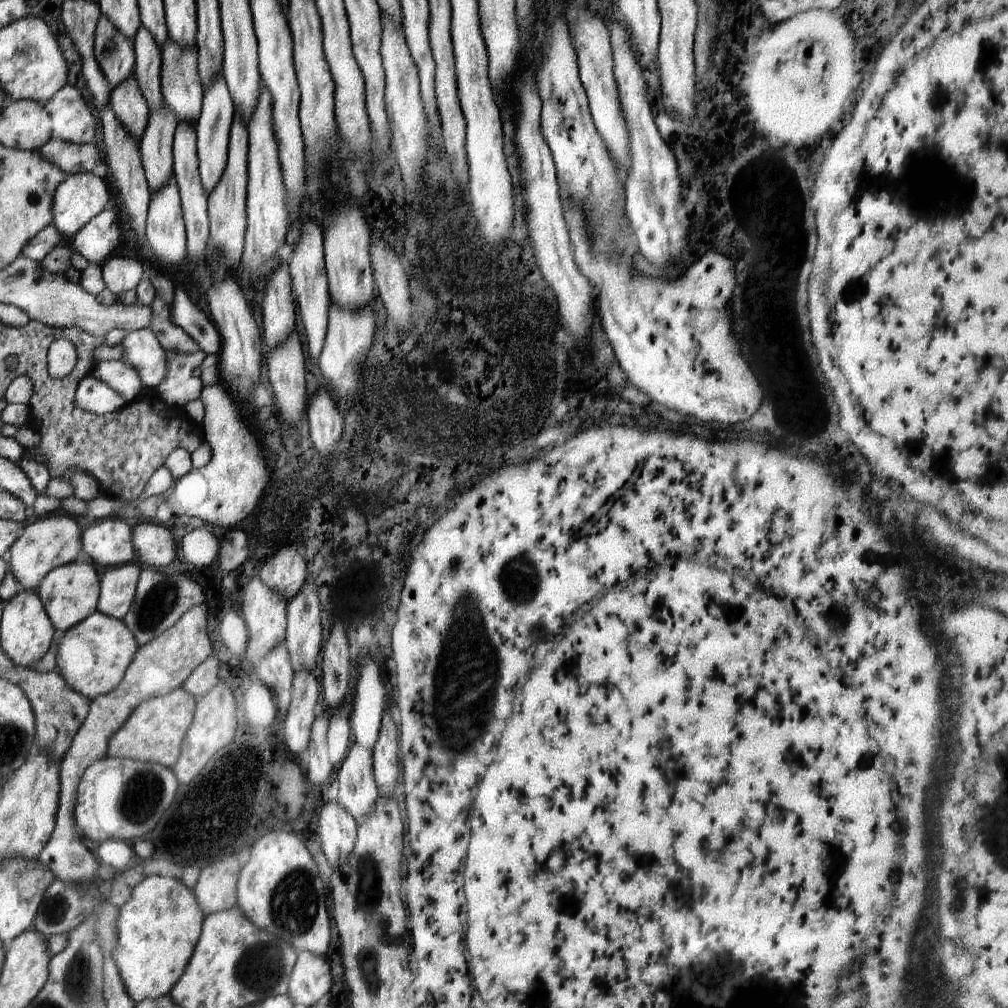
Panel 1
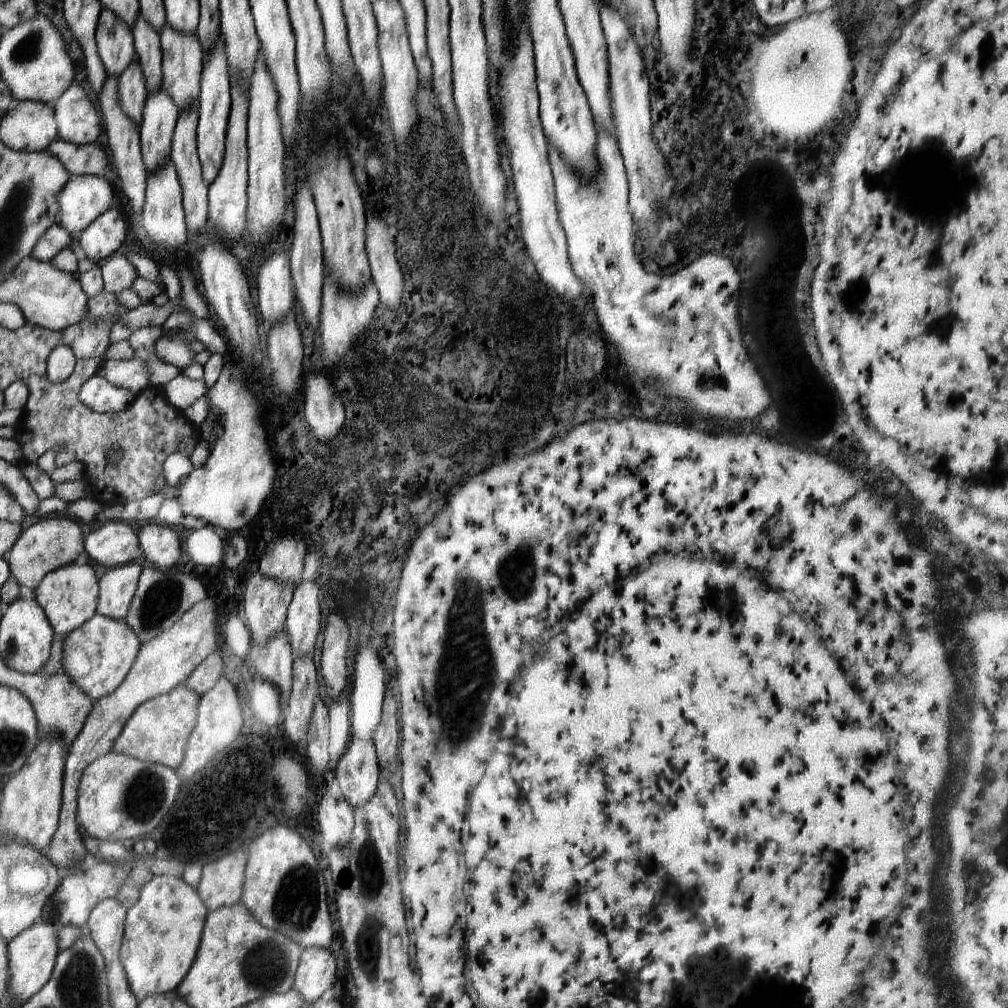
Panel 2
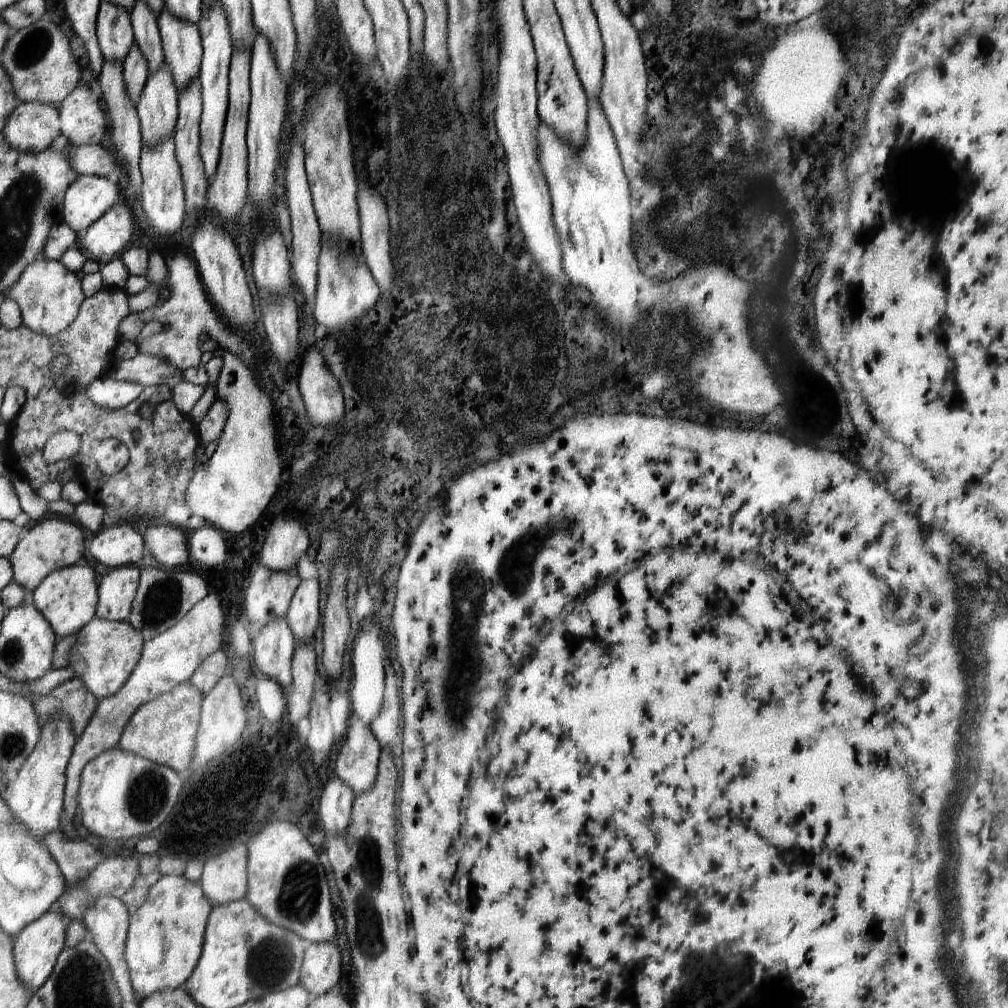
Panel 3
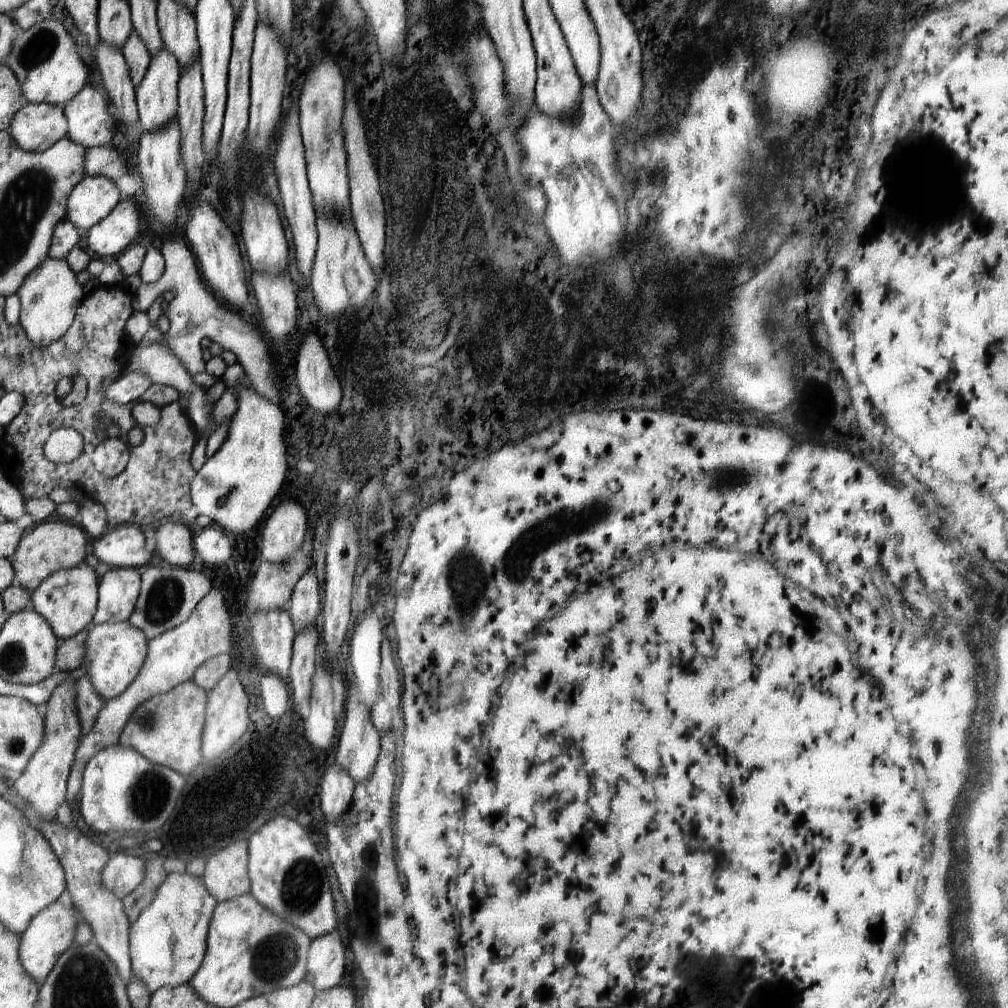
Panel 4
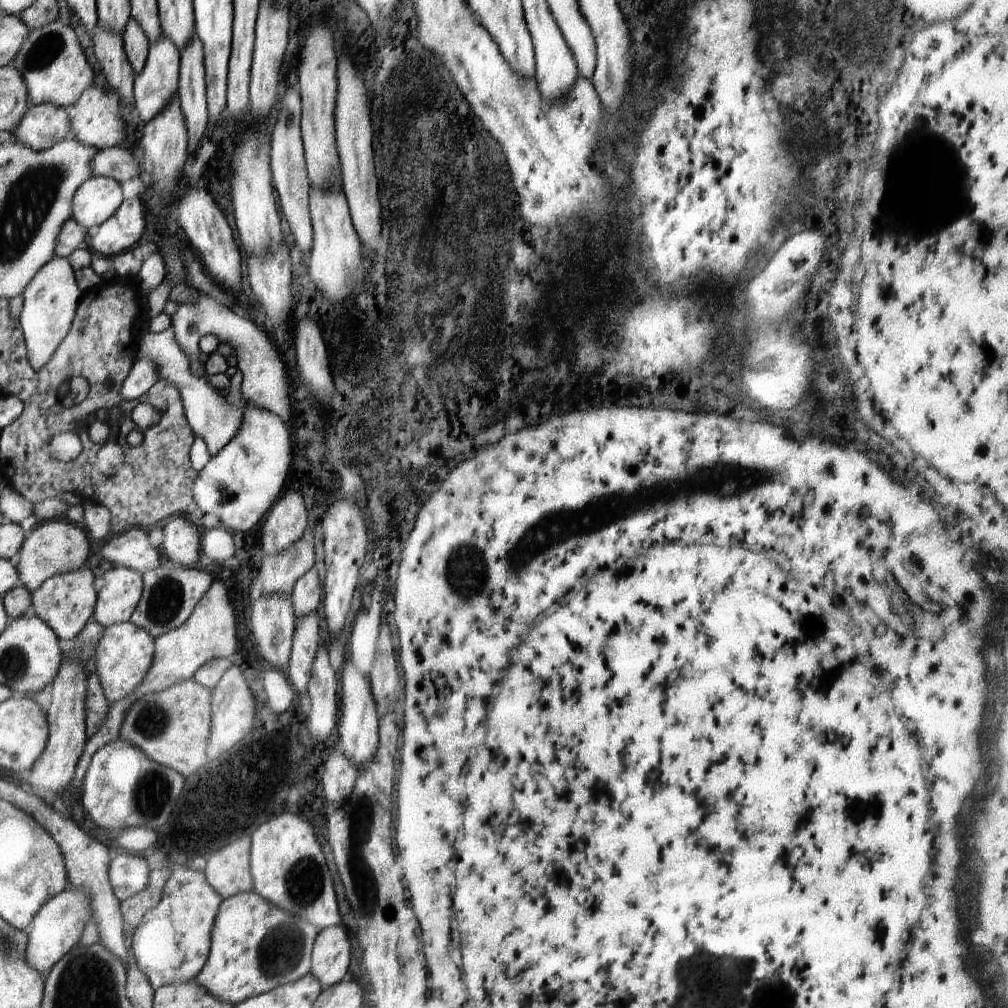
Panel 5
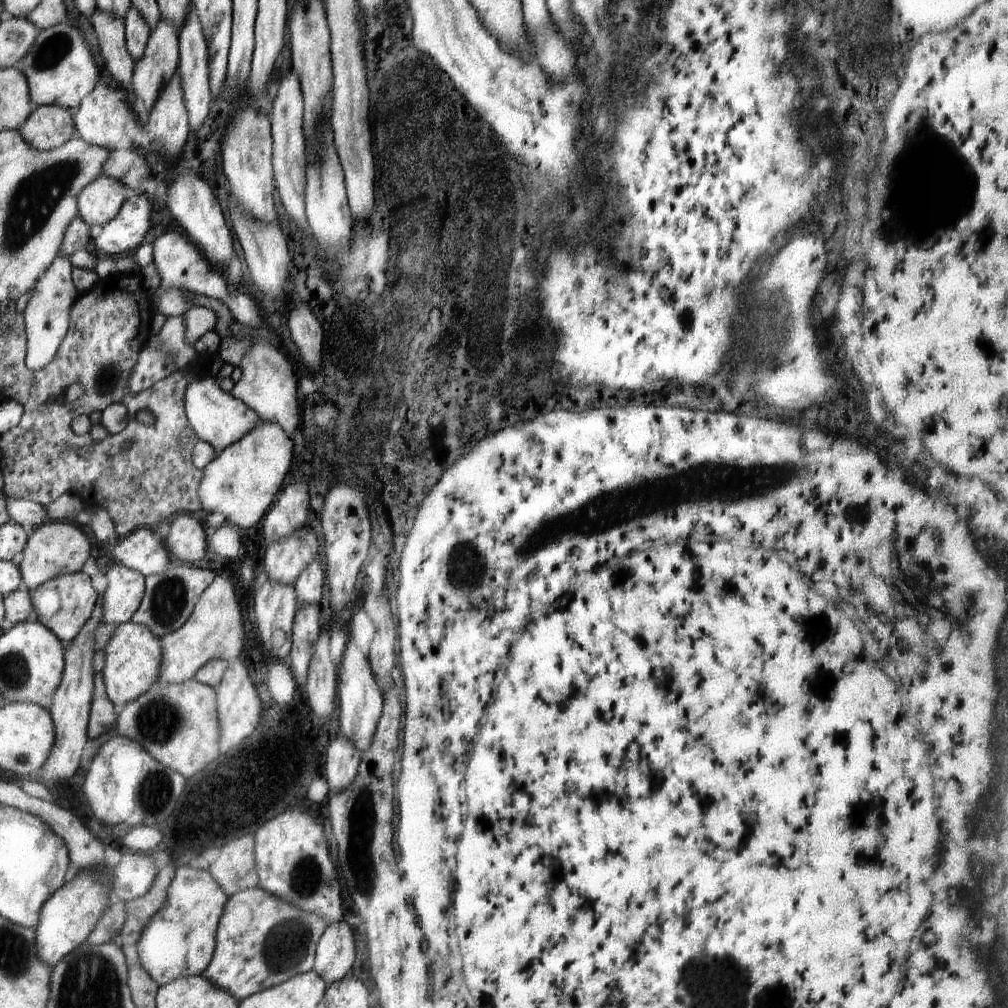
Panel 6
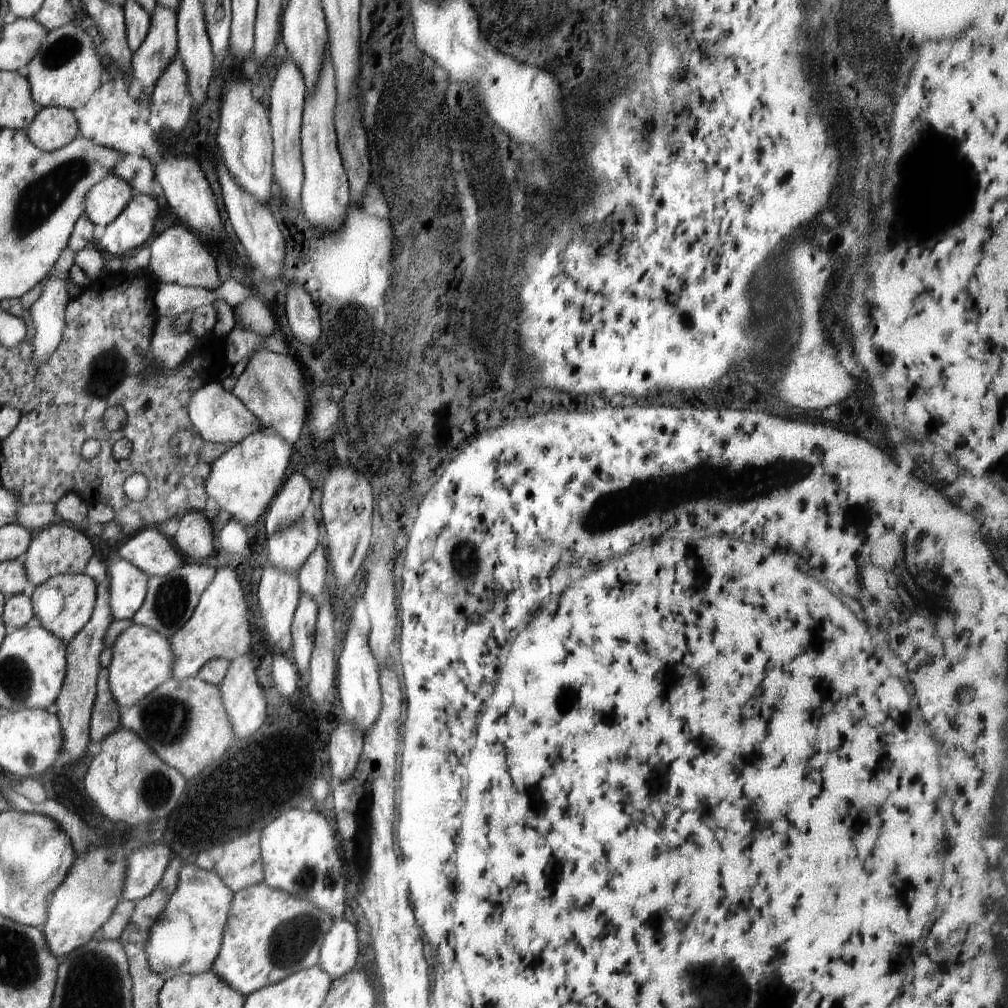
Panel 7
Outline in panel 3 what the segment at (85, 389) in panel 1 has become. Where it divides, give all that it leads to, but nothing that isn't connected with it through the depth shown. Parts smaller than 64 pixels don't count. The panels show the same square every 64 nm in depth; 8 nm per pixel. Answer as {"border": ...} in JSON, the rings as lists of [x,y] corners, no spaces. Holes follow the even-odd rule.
{"border":[[[96,378],[96,380],[92,380],[92,384],[88,386],[85,393],[96,406],[110,408],[110,410],[117,412],[119,409],[124,409],[139,400],[146,390],[134,382]]]}

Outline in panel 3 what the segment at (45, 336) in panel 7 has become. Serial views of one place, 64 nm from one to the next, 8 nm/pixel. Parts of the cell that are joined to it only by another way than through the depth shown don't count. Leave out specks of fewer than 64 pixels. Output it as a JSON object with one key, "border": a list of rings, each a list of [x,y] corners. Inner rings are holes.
{"border":[[[40,258],[30,266],[26,266],[18,282],[2,297],[16,300],[16,304],[20,307],[22,324],[32,332],[44,334],[44,336],[54,336],[64,332],[78,316],[86,298],[82,292],[81,281],[76,274],[63,268],[60,261],[46,258]]]}

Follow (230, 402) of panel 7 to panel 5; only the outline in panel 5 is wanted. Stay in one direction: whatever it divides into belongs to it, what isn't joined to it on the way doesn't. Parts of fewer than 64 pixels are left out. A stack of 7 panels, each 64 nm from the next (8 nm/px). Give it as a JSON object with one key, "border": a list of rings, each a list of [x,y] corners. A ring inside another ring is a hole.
{"border":[[[173,324],[160,333],[148,331],[140,340],[142,352],[139,356],[150,358],[160,368],[160,379],[172,382],[178,388],[183,402],[184,414],[190,428],[196,437],[202,438],[206,442],[210,456],[218,454],[238,434],[238,428],[242,426],[246,405],[229,404],[226,397],[222,396],[218,389],[212,386],[204,376],[195,377],[191,373],[188,361],[190,354],[186,354],[177,343]]]}

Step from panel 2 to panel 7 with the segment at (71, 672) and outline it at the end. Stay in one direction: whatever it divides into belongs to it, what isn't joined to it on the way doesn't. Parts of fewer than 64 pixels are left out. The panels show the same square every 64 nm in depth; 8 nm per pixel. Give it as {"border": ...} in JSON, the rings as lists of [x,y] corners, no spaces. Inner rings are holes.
{"border":[[[132,624],[118,636],[118,640],[114,642],[111,649],[112,662],[107,667],[108,684],[121,710],[132,708],[142,698],[152,694],[158,686],[174,679],[174,674],[172,674],[174,652],[172,652],[170,640],[150,627]]]}

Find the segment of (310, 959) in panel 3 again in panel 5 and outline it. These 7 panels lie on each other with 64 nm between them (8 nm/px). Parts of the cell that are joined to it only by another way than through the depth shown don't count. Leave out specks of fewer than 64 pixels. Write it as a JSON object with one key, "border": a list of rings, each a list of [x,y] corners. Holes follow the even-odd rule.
{"border":[[[341,925],[330,926],[316,935],[310,973],[322,987],[334,986],[348,972],[351,957],[346,930]]]}

